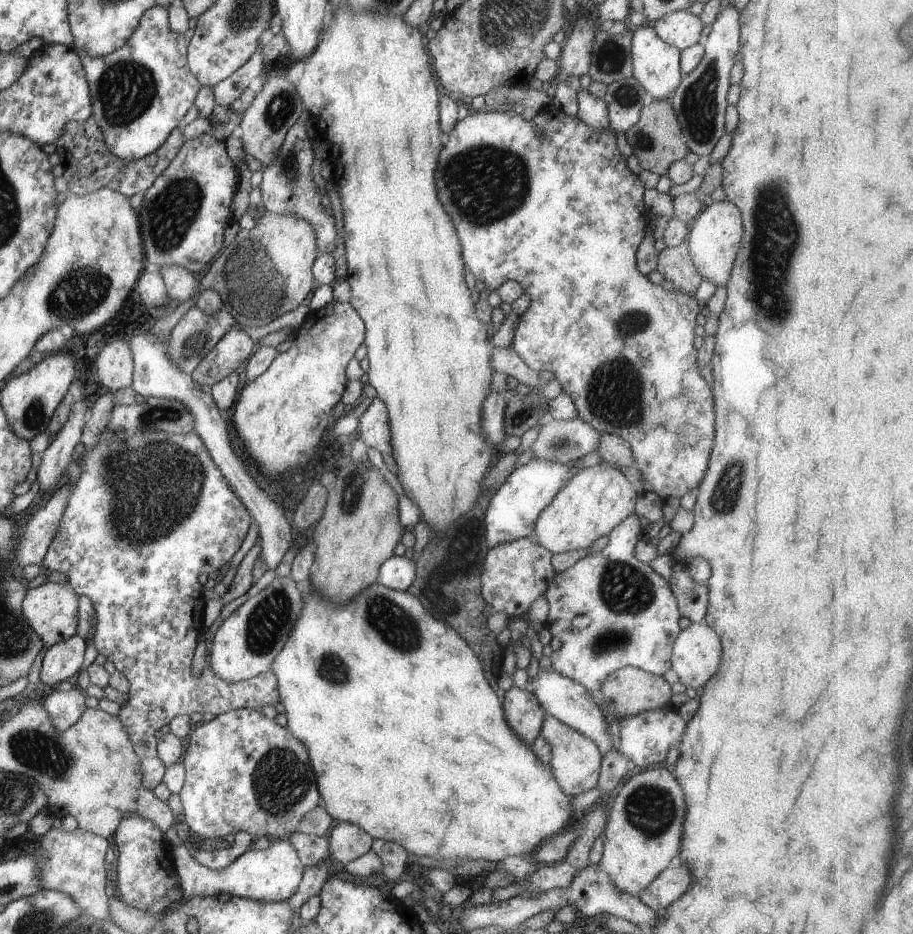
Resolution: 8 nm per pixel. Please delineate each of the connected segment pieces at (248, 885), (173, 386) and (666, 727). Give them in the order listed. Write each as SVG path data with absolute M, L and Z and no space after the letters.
M285 838L271 841L268 849L249 848L223 870L204 868L192 857L192 853L184 845L172 849L172 866L180 880L180 888L185 898L202 895L216 896L216 898L242 896L265 902L287 902L288 898L294 896L294 892L298 890L305 872L296 848Z
M138 330L130 340L129 348L133 355L133 380L130 387L136 394L144 398L171 399L182 402L188 412L194 418L193 432L204 442L210 457L216 467L220 470L224 479L228 482L230 489L240 498L244 507L248 510L253 521L257 523L260 540L262 540L262 550L260 558L264 560L267 569L274 570L282 562L282 558L288 549L293 545L292 526L284 516L281 509L268 494L258 486L256 480L250 476L246 470L244 462L236 455L236 450L230 444L230 434L228 434L227 420L225 413L220 411L212 399L211 394L205 394L198 390L190 374L180 370L176 364L172 364L170 358L170 336L168 338L158 338L148 331Z
M671 705L640 712L638 716L624 718L620 726L616 726L616 733L620 735L620 754L624 754L635 766L644 768L651 764L660 764L667 758L668 750L681 742L682 734L686 730L687 723L680 717L678 710Z

